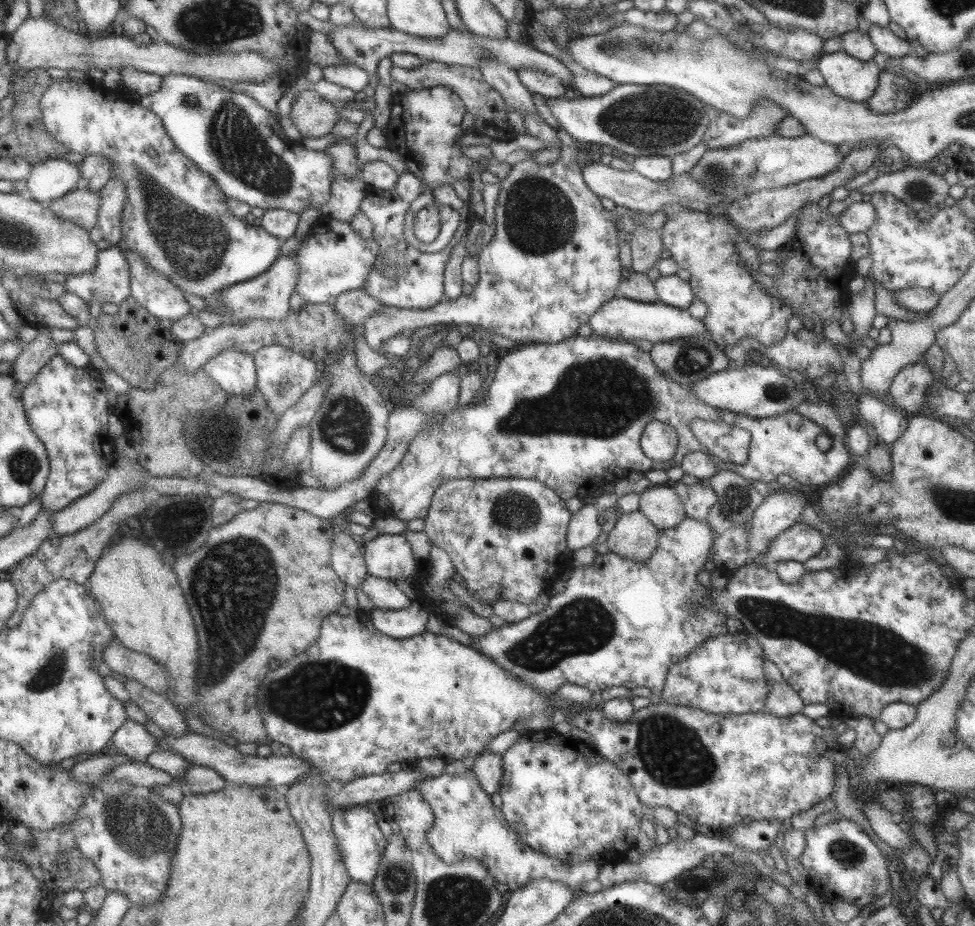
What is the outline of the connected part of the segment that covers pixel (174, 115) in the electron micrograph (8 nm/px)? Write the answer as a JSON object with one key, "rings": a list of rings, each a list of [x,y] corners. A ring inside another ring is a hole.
{"rings":[[[166,75],[160,90],[143,96],[139,103],[162,119],[174,144],[214,179],[227,199],[234,198],[251,207],[281,208],[300,215],[310,207],[319,209],[331,195],[331,158],[324,151],[308,150],[300,141],[290,139],[272,112],[236,88],[228,89],[192,75]],[[186,95],[196,96],[198,103],[188,105],[184,102]]]}

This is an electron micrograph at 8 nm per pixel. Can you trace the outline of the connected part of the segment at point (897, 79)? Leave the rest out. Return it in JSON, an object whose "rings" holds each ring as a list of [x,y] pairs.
{"rings":[[[882,71],[874,94],[867,100],[875,113],[889,113],[908,108],[914,102],[920,89],[901,73]]]}

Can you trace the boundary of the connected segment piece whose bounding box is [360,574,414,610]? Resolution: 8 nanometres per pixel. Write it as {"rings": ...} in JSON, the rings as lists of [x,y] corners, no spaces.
{"rings":[[[370,574],[361,584],[360,589],[372,600],[376,608],[400,610],[410,606],[414,601],[400,590],[394,581]]]}

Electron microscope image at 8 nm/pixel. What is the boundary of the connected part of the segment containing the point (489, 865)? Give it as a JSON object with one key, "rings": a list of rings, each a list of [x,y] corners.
{"rings":[[[472,770],[466,771],[464,775],[443,772],[439,778],[428,778],[416,783],[412,790],[420,791],[433,810],[436,822],[433,830],[427,831],[428,845],[432,845],[432,851],[447,865],[464,859],[479,860],[496,881],[508,884],[510,891],[524,887],[531,880],[548,878],[567,884],[579,895],[584,884],[598,876],[601,863],[594,860],[570,863],[550,858],[520,841],[517,832],[504,818],[501,807],[497,807],[491,794],[481,788]]]}

